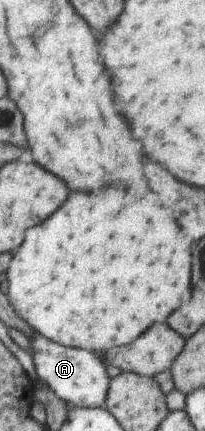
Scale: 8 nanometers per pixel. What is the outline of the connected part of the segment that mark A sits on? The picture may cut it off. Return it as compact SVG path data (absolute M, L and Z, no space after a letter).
M35 332L27 338L32 347L32 358L39 380L47 383L59 398L73 407L105 407L111 379L105 370L106 359L93 351L66 347Z

